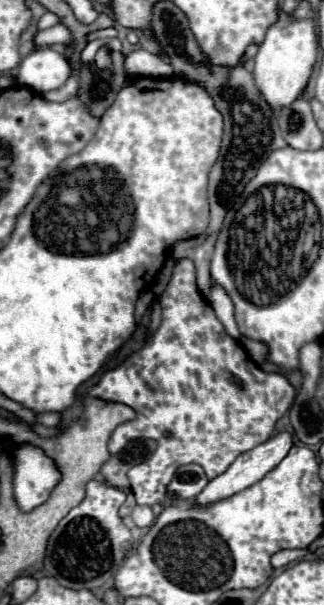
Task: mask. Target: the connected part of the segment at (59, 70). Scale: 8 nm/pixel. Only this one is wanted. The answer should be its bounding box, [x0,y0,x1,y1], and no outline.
[16,47,70,93]

